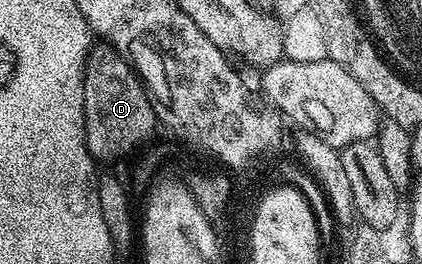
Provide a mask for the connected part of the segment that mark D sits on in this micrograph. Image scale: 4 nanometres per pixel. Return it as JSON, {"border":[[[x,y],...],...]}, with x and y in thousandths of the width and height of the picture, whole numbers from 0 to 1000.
{"border":[[[254,174],[218,178],[197,299],[197,424],[206,462],[206,561],[227,614],[261,614],[284,580],[308,572],[358,500],[358,386],[346,333],[329,311],[308,239]]]}

